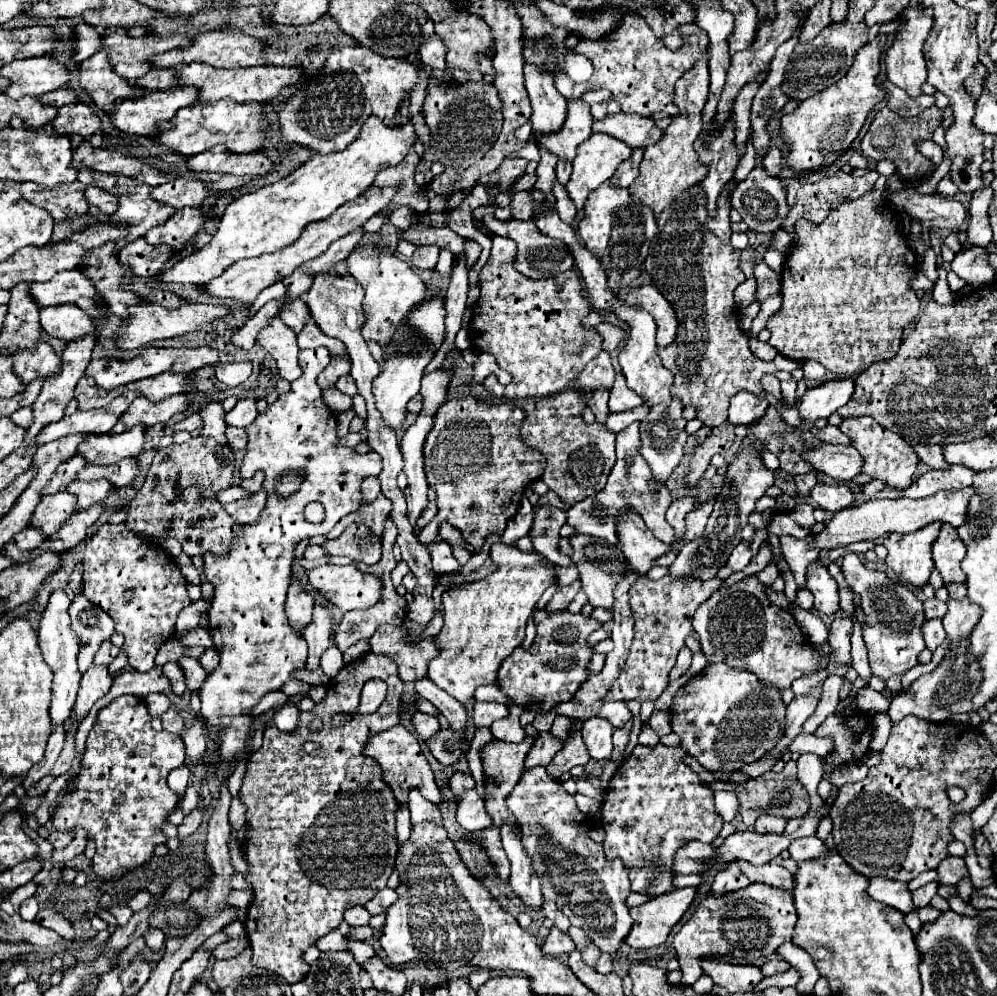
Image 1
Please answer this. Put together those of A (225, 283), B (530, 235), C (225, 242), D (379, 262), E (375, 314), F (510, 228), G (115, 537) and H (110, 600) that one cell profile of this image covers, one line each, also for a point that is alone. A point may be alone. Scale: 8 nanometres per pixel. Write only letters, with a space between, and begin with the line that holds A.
A
B F
C
D E
G H

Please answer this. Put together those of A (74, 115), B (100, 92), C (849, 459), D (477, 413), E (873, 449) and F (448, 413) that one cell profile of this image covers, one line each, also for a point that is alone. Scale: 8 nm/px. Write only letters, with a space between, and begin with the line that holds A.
A
B
C
D F
E

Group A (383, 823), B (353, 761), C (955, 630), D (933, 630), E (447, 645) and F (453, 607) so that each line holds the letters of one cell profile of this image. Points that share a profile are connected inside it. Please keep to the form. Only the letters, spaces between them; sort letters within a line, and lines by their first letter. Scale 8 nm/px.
A B
C
D
E F

